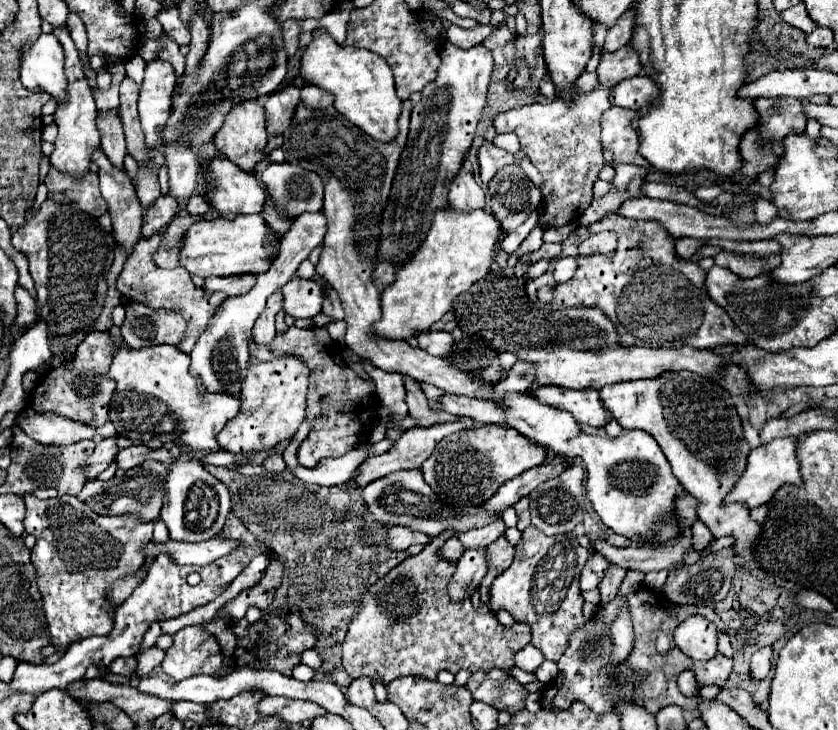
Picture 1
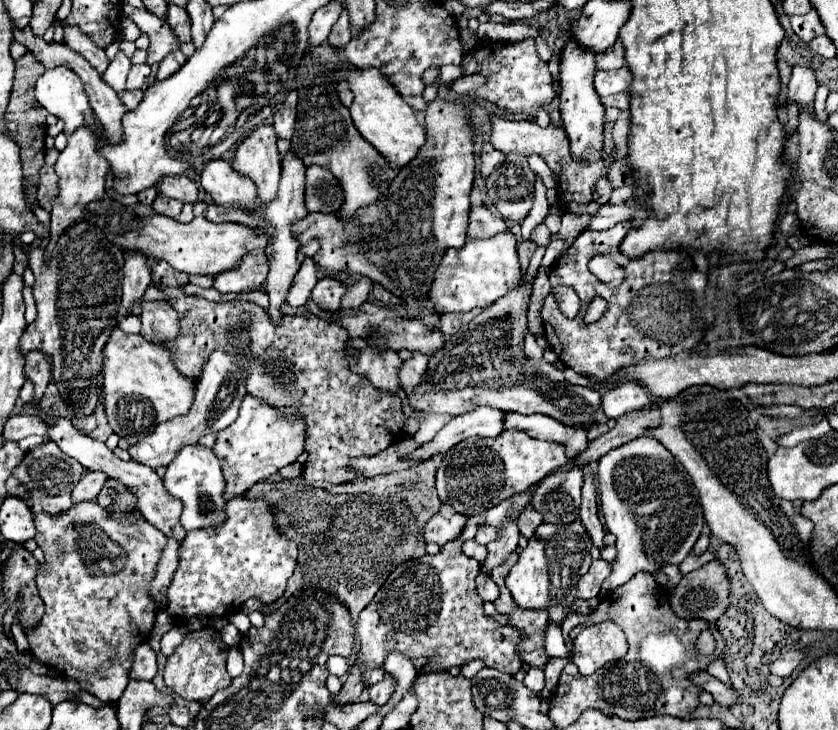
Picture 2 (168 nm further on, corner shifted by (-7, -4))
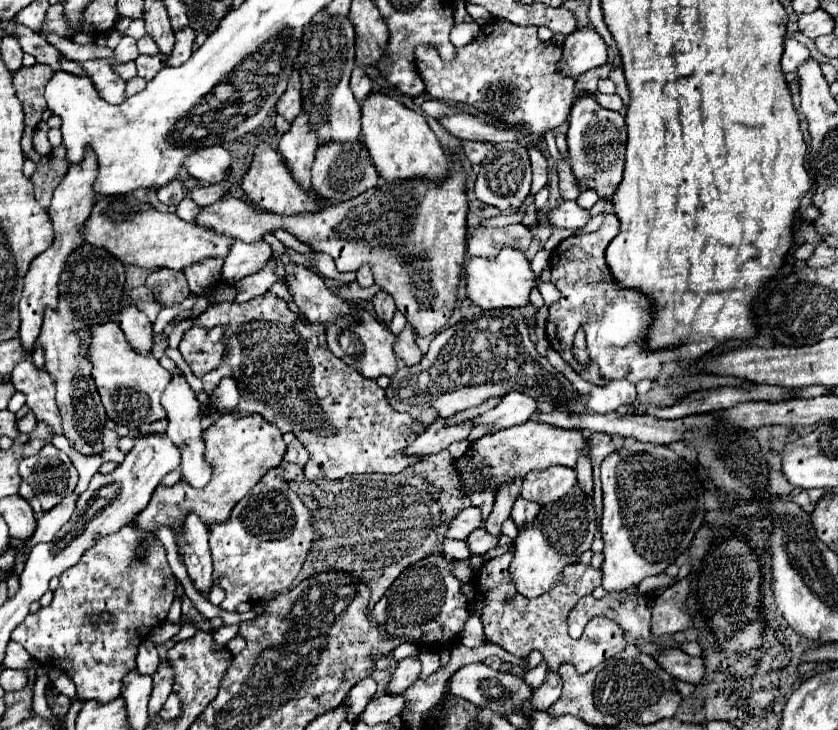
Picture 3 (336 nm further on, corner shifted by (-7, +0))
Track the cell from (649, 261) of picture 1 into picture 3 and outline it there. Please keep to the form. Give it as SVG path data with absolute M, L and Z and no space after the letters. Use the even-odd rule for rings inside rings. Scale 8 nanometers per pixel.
M613 210L603 212L603 224L591 234L575 234L563 240L551 252L551 282L559 288L561 300L549 308L547 340L555 352L587 382L603 386L611 380L629 380L637 384L643 378L655 380L663 366L671 362L677 350L647 350L645 336L653 320L649 298L637 290L619 288L605 264L605 251L619 232L619 220ZM583 328L591 364L581 366L573 356L573 336Z

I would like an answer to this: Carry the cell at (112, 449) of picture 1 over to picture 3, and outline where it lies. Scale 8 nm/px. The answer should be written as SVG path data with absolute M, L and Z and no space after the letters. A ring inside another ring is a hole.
M71 494L67 498L61 500L61 504L57 504L53 510L45 512L41 516L41 520L37 520L37 530L35 534L25 542L27 548L33 548L35 544L39 542L47 542L47 540L53 540L55 532L71 518L71 512L75 510L75 500L77 500L77 494Z

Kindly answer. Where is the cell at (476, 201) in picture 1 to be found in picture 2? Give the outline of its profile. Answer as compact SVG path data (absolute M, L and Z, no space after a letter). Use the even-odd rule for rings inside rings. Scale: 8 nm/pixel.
M479 204L479 206L471 206L471 212L469 212L469 230L467 230L467 236L493 236L495 232L503 232L507 230L507 222L493 214L485 204Z

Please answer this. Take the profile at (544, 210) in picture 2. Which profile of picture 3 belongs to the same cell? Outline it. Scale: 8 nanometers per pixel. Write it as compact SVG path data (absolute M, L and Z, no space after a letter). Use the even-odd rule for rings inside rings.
M491 18L487 24L479 28L479 34L473 42L469 42L463 48L457 48L457 56L451 62L445 62L439 52L433 46L417 46L415 48L415 64L419 70L419 76L425 82L427 92L435 100L443 102L457 102L457 104L469 104L477 108L479 112L489 114L491 118L497 118L503 124L509 126L523 126L527 130L527 150L531 156L531 168L533 168L533 186L531 186L531 196L535 196L545 184L547 184L547 160L539 148L539 142L545 138L549 130L559 128L573 106L573 86L575 80L559 76L557 74L557 60L561 58L561 46L555 44L543 44L537 38L537 28L521 28L505 20L495 20Z

